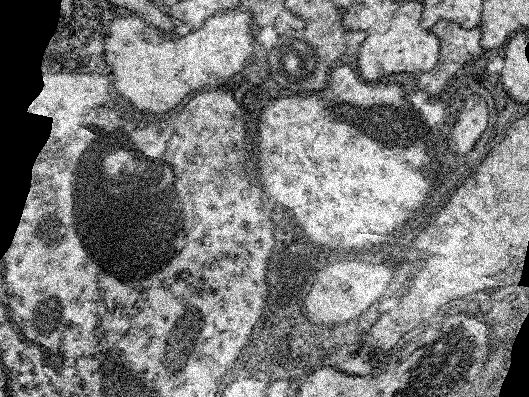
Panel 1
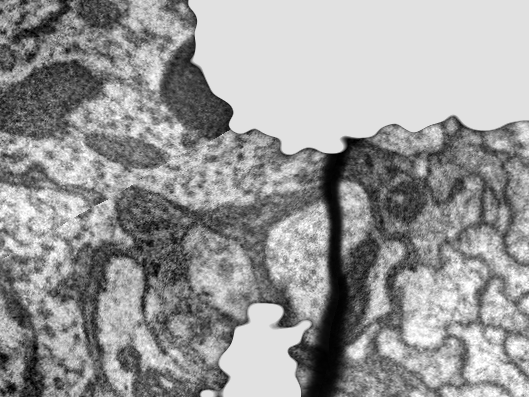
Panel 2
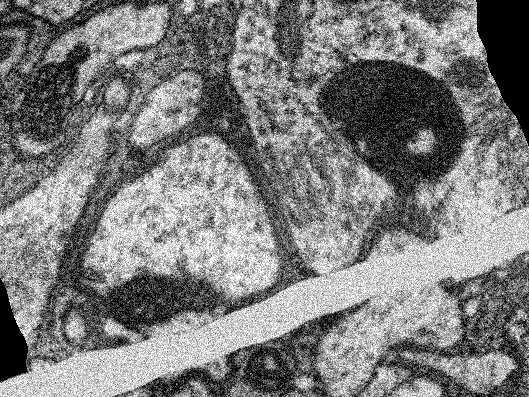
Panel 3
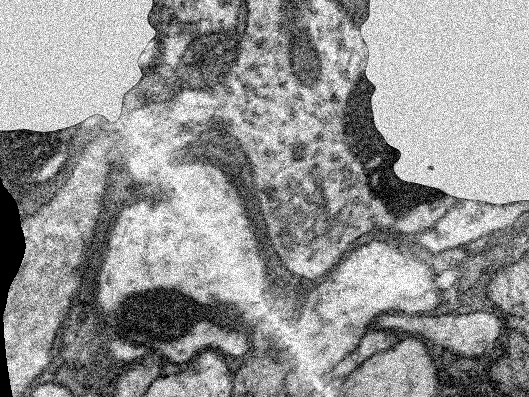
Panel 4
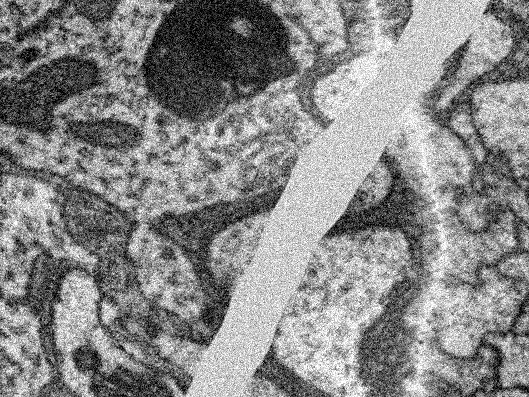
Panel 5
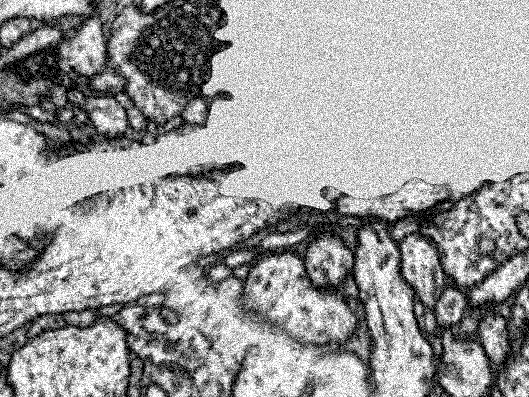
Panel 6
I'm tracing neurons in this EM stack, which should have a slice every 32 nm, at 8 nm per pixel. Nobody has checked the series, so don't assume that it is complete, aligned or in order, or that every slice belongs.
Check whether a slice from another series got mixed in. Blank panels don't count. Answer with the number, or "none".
6

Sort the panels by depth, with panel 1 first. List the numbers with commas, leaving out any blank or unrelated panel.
1, 3, 2, 5, 4

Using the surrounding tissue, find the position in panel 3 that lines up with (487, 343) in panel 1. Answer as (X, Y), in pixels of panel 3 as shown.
(19, 129)

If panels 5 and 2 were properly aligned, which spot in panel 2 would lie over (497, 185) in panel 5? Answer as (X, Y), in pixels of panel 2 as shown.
(473, 156)

